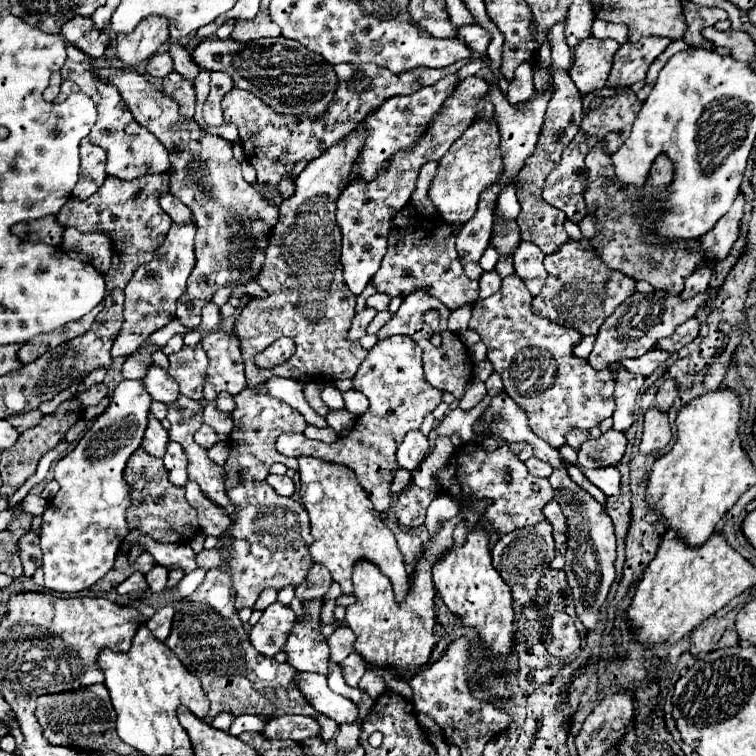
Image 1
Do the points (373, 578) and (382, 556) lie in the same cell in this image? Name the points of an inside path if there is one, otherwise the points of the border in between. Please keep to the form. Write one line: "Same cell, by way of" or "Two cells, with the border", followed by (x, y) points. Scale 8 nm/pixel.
Two cells, with the border (354, 595), (352, 574), (355, 565), (362, 560), (367, 560), (375, 564), (388, 577), (388, 580), (392, 583), (394, 597)

